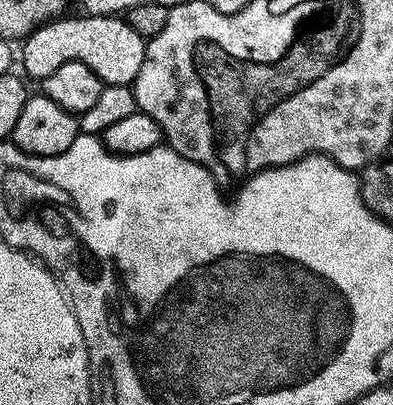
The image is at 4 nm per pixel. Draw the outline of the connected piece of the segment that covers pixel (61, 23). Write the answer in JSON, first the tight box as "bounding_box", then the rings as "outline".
{"bounding_box":[23,17,146,87],"outline":[[[64,17],[40,27],[23,44],[24,67],[36,81],[50,77],[50,73],[62,69],[62,65],[67,63],[85,63],[109,87],[135,84],[144,64],[146,40],[134,33],[127,21],[120,17],[68,18]]]}

